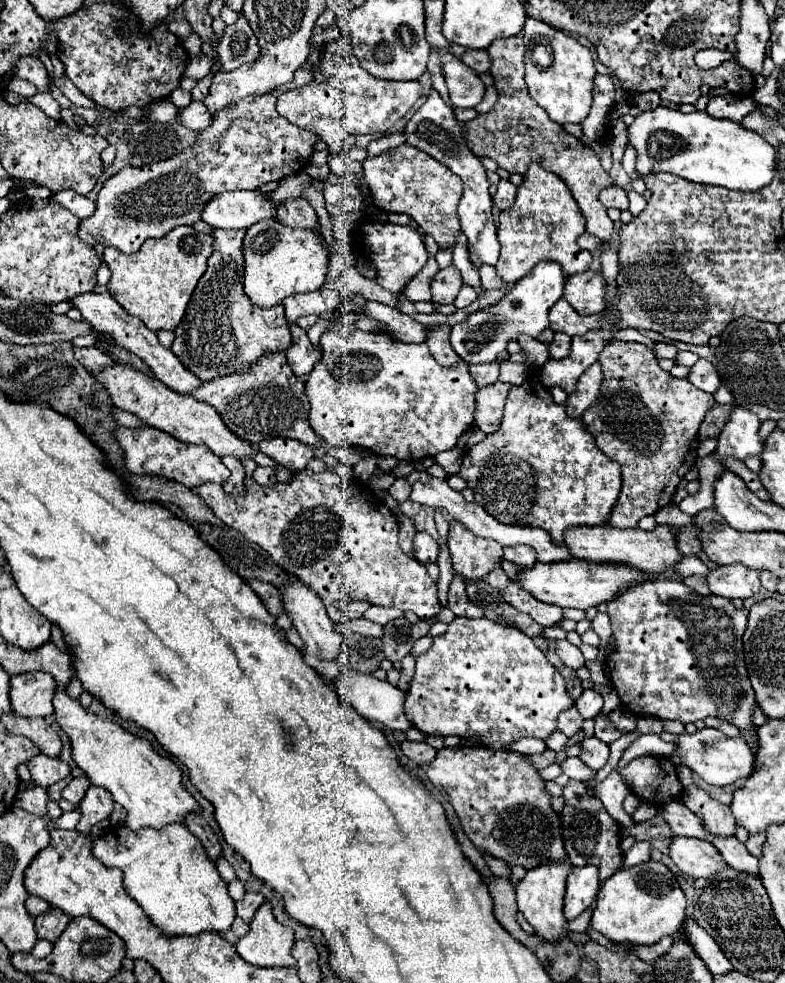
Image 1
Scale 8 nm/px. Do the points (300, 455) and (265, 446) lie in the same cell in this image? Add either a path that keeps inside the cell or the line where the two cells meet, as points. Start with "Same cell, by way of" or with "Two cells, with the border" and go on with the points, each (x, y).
Same cell, by way of (282, 453)

